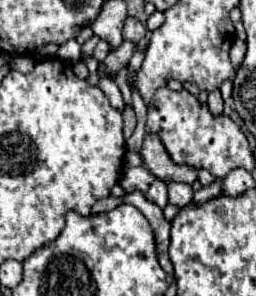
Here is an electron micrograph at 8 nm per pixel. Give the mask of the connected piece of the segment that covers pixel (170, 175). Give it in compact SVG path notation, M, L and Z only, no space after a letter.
M147 133L143 147L141 147L141 157L143 163L147 165L149 173L161 181L177 181L177 183L187 183L193 185L197 181L197 169L193 167L177 167L171 159L157 135Z

